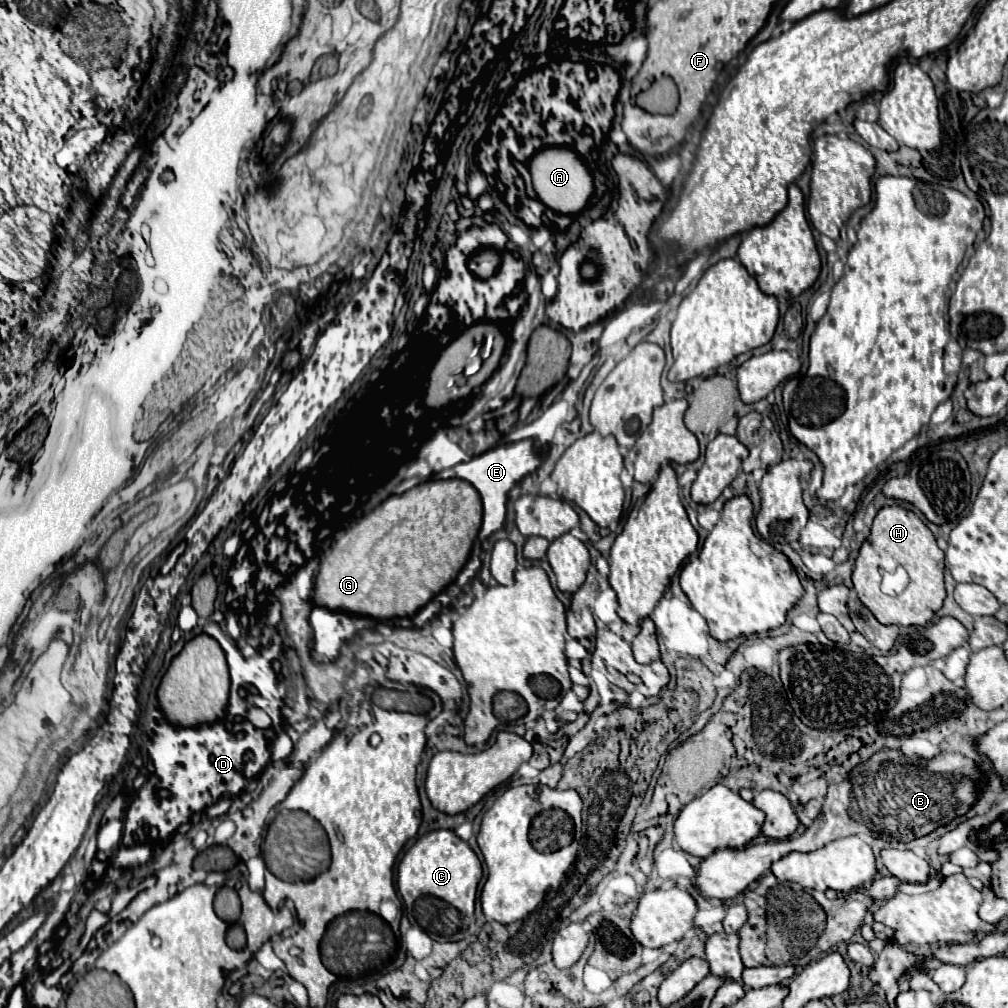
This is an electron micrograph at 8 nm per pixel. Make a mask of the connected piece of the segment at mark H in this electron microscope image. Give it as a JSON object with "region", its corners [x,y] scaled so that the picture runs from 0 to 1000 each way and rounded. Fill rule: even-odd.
{"region":[[[896,502],[874,504],[866,516],[864,530],[856,538],[856,544],[850,552],[850,560],[846,565],[846,579],[852,595],[868,609],[868,613],[874,619],[918,621],[936,601],[938,595],[936,546],[930,542],[926,528],[904,506]],[[874,550],[882,550],[886,552],[888,558],[894,560],[886,568],[876,564],[875,576],[872,571]]]}

